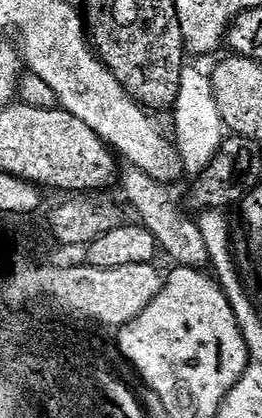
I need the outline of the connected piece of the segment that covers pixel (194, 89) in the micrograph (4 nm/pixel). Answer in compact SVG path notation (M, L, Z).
M191 64L183 68L172 114L175 126L173 142L183 162L183 171L191 178L200 176L219 152L225 139L225 129L213 95L211 77L205 70L203 72Z

